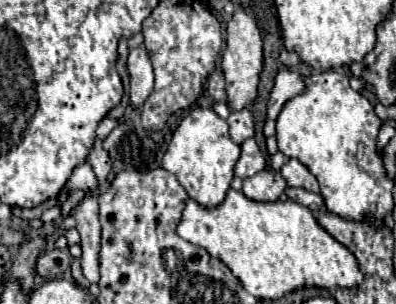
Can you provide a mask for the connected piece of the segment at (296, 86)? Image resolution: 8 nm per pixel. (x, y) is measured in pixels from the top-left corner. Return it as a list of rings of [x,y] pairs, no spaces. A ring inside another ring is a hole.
[[[289,69],[279,71],[277,77],[275,77],[275,87],[273,87],[269,103],[267,103],[267,115],[271,119],[275,119],[275,115],[281,113],[285,103],[289,99],[297,97],[303,91],[305,91],[305,79],[303,79],[303,75],[299,75],[297,71],[289,71]]]

